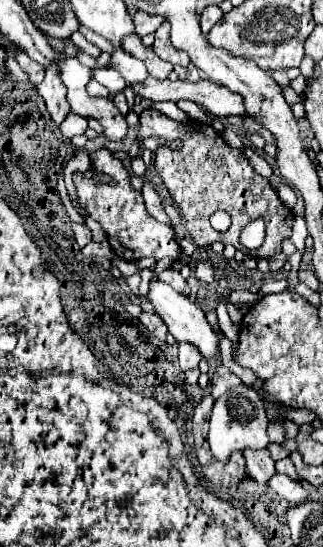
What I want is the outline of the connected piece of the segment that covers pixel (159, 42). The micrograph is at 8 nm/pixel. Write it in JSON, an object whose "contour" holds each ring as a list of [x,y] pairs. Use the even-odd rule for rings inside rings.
{"contour":[[[167,21],[161,23],[161,27],[155,31],[155,43],[153,43],[153,51],[167,63],[171,65],[181,65],[187,67],[189,65],[189,55],[185,51],[179,51],[171,45],[169,41],[169,29],[171,25]]]}

